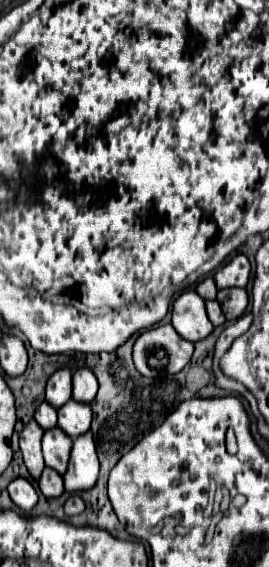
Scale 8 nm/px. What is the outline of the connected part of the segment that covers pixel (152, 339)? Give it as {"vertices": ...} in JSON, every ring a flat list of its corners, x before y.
{"vertices":[[172,325,144,331,134,343,134,365,146,377,176,375,186,367,194,345,182,339]]}

